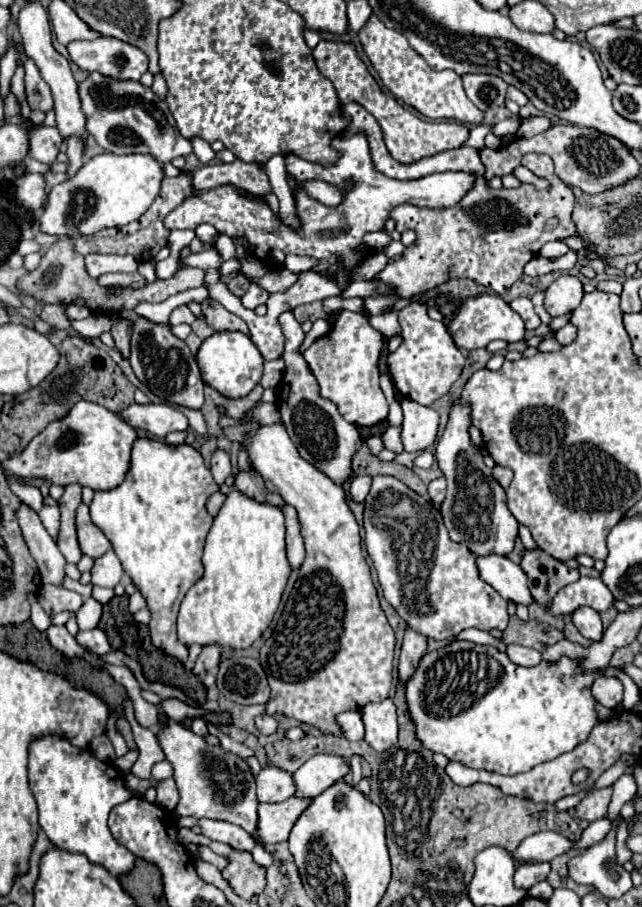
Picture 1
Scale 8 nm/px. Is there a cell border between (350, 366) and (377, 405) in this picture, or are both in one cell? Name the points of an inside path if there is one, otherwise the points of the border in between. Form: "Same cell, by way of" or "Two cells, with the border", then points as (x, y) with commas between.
Same cell, by way of (353, 380), (356, 400)

